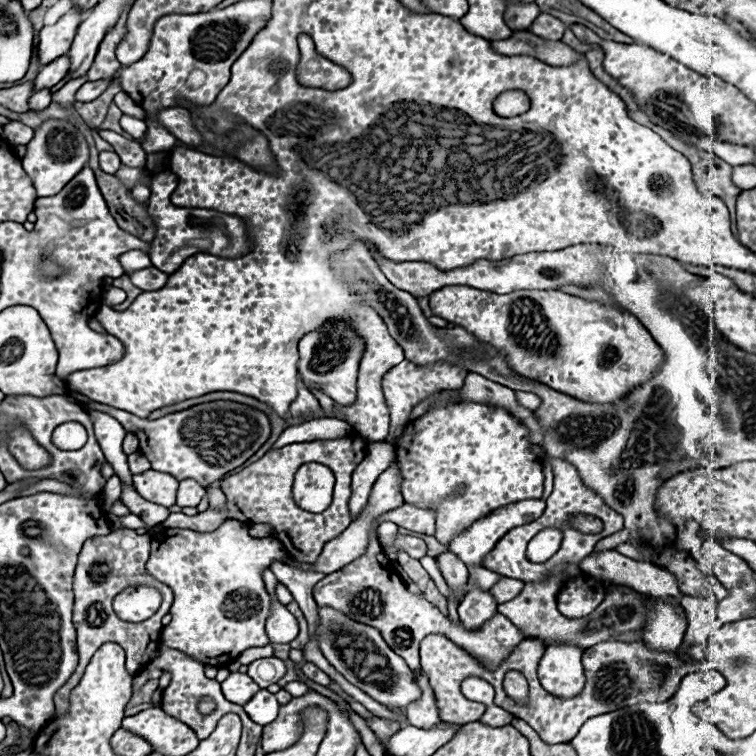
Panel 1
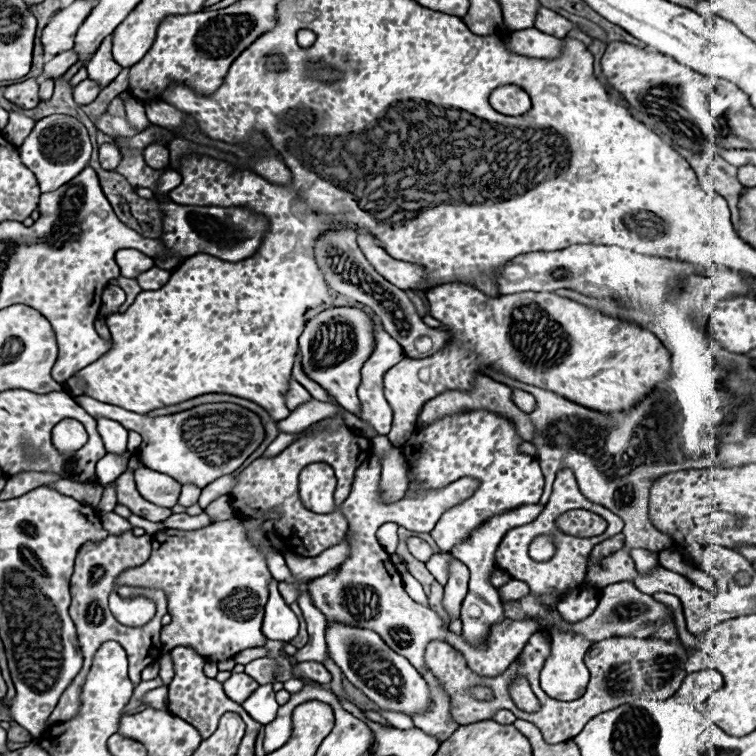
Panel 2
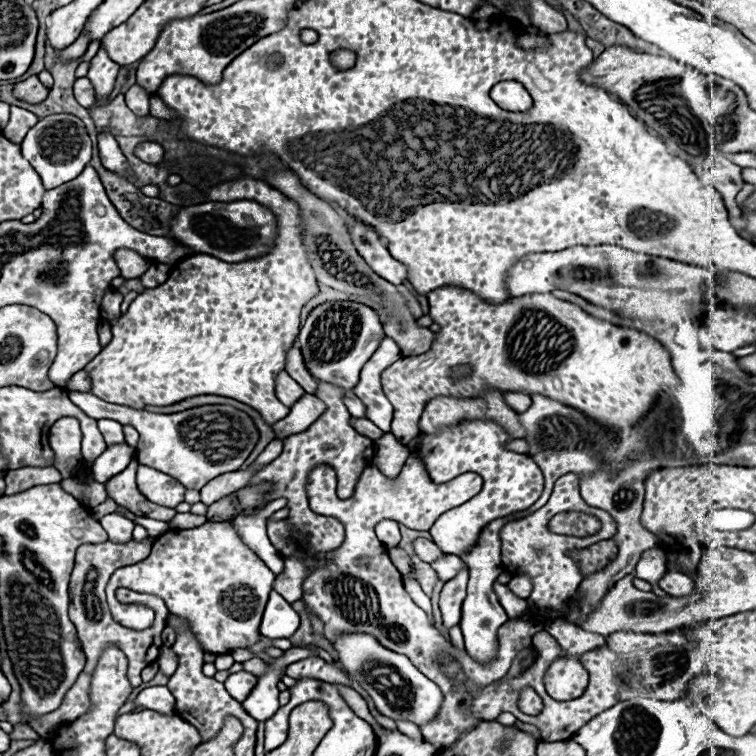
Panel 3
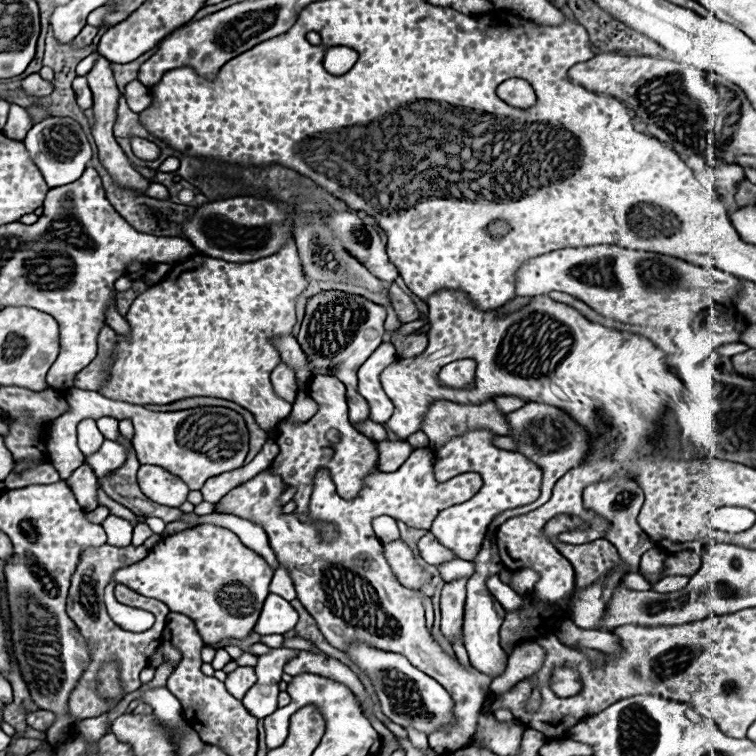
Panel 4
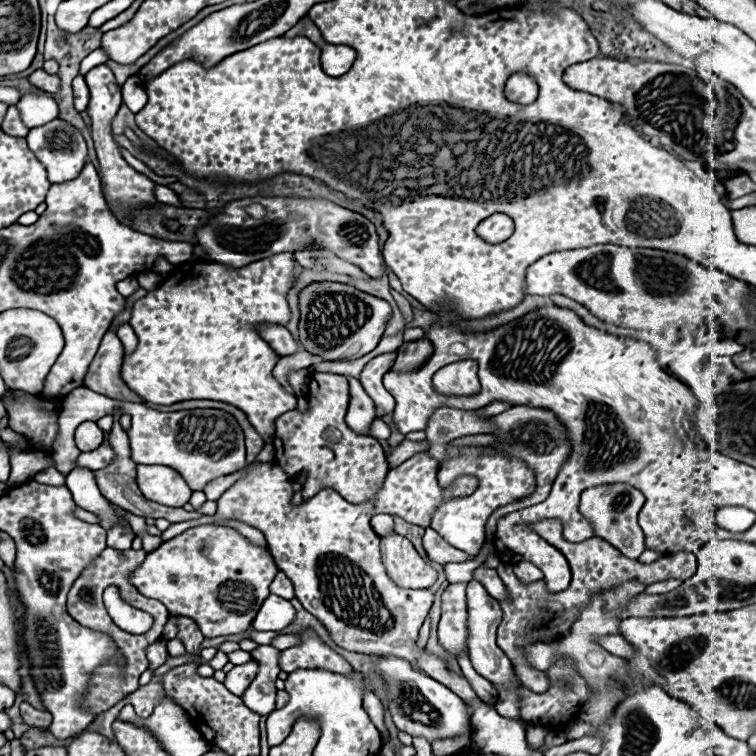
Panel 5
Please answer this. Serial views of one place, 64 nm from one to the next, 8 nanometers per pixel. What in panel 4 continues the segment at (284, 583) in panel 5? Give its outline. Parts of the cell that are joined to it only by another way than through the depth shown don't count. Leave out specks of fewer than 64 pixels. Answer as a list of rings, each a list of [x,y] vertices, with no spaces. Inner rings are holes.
[[[280,566],[272,578],[272,584],[270,584],[270,590],[274,594],[282,594],[282,598],[286,600],[294,600],[298,596],[296,588],[294,588],[294,580],[290,576],[290,570],[286,566]]]

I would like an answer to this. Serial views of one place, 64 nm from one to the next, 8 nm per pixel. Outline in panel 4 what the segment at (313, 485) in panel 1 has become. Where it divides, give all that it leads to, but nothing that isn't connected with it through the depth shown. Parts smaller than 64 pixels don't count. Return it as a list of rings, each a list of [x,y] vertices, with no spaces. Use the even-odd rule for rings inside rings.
[[[426,448],[414,450],[410,454],[410,458],[400,466],[398,472],[372,472],[368,474],[368,478],[364,480],[364,486],[358,494],[358,498],[354,500],[344,500],[338,498],[334,482],[330,478],[328,470],[318,470],[318,474],[314,476],[314,490],[312,490],[312,498],[310,498],[310,508],[308,514],[314,520],[322,520],[322,522],[330,522],[336,524],[340,530],[340,536],[326,544],[318,538],[316,530],[312,528],[312,524],[302,524],[298,522],[298,518],[294,514],[280,514],[280,506],[276,504],[280,494],[282,494],[282,480],[278,476],[272,474],[258,474],[252,480],[248,480],[246,484],[230,490],[224,498],[222,498],[222,512],[226,514],[234,514],[252,522],[258,522],[260,526],[264,526],[268,536],[269,544],[272,550],[278,556],[278,562],[282,566],[290,566],[292,570],[292,578],[298,590],[298,600],[304,604],[304,608],[314,616],[314,620],[318,622],[322,634],[326,636],[326,640],[342,650],[342,644],[350,644],[354,640],[364,640],[370,646],[376,646],[380,650],[388,650],[388,652],[396,652],[396,654],[404,654],[418,670],[422,670],[424,674],[428,674],[430,678],[434,678],[438,684],[442,684],[450,696],[454,698],[454,722],[446,728],[440,728],[432,734],[428,734],[428,744],[436,754],[446,754],[446,752],[454,752],[458,748],[462,748],[472,734],[476,732],[476,724],[478,724],[478,710],[484,702],[484,696],[488,692],[488,686],[492,682],[492,676],[476,670],[474,666],[462,666],[458,662],[458,658],[448,656],[440,644],[434,640],[432,632],[426,628],[426,620],[424,620],[424,606],[418,594],[414,594],[412,590],[404,588],[394,572],[390,570],[388,560],[384,558],[384,550],[382,550],[382,542],[374,536],[372,530],[372,520],[376,516],[392,516],[396,520],[406,523],[408,526],[418,529],[430,530],[436,514],[448,506],[466,502],[468,498],[472,498],[474,492],[478,492],[482,488],[482,478],[480,474],[474,472],[466,472],[460,474],[448,482],[436,482],[434,480],[434,470],[432,470],[432,452]]]

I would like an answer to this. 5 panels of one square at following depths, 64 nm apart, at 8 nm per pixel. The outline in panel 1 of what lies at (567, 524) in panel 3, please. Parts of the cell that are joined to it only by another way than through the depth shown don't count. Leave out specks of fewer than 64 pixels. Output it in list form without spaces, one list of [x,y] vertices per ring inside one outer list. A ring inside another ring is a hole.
[[[578,514],[578,516],[572,516],[568,520],[576,530],[580,532],[600,532],[600,520],[592,518],[592,516],[584,516],[584,514]]]

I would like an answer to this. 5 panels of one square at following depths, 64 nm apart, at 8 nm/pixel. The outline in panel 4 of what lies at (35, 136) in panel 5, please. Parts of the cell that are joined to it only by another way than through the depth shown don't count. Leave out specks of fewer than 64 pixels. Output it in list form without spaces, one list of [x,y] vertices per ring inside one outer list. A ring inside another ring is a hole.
[[[52,116],[52,118],[46,118],[46,120],[34,124],[24,138],[24,146],[26,146],[28,154],[32,154],[30,156],[32,162],[40,168],[40,172],[44,174],[44,180],[50,188],[64,186],[64,184],[78,180],[82,176],[86,164],[92,158],[90,142],[88,142],[86,134],[82,132],[80,124],[72,118]]]

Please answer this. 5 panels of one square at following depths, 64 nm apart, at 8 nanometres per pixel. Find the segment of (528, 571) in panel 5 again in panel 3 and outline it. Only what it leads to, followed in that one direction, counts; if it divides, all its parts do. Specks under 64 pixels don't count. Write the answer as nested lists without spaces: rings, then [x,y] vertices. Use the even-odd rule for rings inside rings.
[[[513,576],[512,580],[508,582],[508,588],[510,588],[516,596],[520,596],[520,598],[528,598],[530,592],[532,592],[532,582],[530,582],[530,578],[526,578],[526,576]]]

